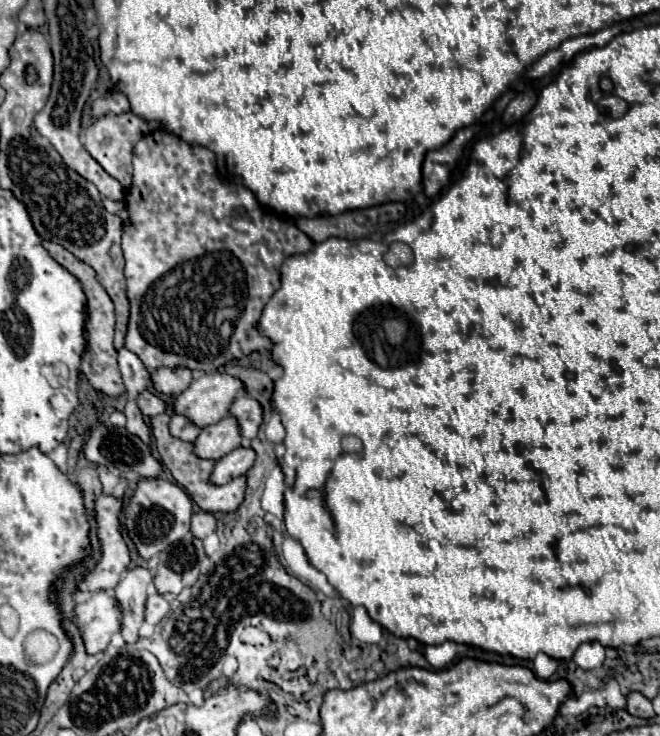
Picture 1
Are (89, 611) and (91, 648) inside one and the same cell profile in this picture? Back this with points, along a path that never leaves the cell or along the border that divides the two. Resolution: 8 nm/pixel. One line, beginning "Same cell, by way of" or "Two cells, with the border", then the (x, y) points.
Same cell, by way of (86, 627)

